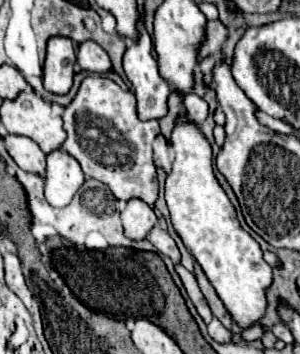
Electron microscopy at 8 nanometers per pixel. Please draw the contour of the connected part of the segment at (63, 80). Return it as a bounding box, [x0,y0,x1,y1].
[44,37,76,95]

